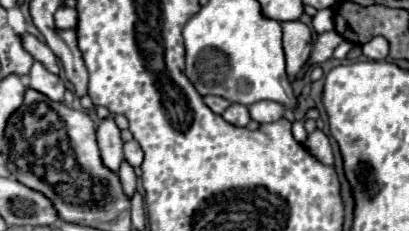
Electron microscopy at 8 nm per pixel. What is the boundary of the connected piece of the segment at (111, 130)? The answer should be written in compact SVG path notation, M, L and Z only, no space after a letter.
M112 116L110 118L104 118L102 124L98 126L98 132L96 132L96 138L98 138L98 146L100 146L100 156L102 156L102 164L116 172L118 174L118 168L120 168L120 162L124 160L122 158L122 138L120 138L120 130L118 126L114 124Z

